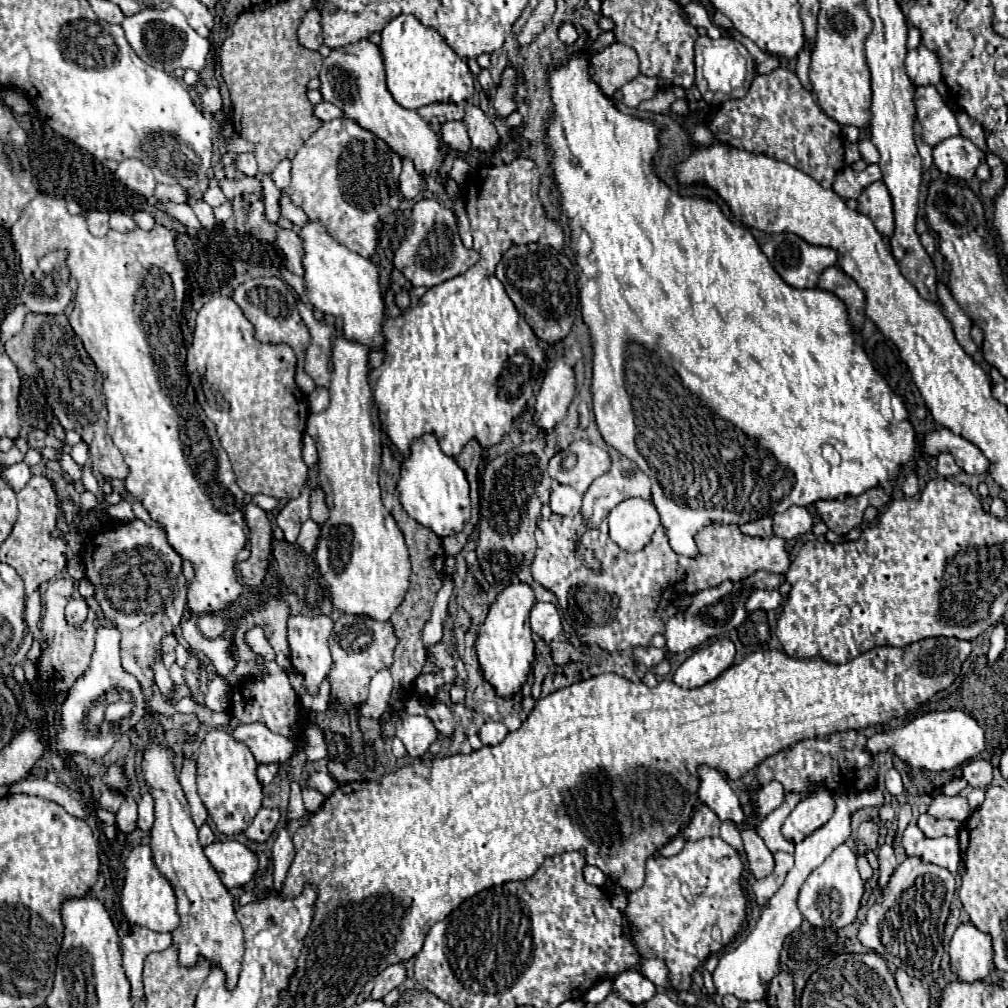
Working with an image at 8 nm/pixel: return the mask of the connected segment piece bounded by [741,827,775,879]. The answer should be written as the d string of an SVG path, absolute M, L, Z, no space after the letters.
M753 827L741 829L741 839L745 845L745 855L747 855L747 863L749 863L751 873L757 879L767 877L773 871L775 863L773 863L771 851L765 847L763 839L757 835L757 831Z

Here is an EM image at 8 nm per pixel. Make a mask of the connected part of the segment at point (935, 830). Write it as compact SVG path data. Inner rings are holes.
M927 813L919 815L917 825L923 831L923 835L929 837L929 839L935 839L935 837L941 837L941 835L955 837L959 833L959 827L961 827L959 821L953 821L953 819L935 819L935 817L927 815Z

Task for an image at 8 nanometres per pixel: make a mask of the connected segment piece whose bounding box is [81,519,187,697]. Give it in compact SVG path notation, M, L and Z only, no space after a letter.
M139 519L97 535L84 549L81 558L85 563L85 575L95 587L95 599L107 619L121 631L123 669L139 679L149 697L153 683L151 665L157 653L161 653L161 639L165 633L177 633L187 605L181 557L169 547L163 529L149 527Z

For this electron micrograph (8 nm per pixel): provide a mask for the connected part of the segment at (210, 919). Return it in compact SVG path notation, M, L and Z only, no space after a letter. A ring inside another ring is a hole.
M151 719L149 727L155 731L155 739L149 743L145 751L143 773L155 797L155 825L151 829L151 851L155 867L173 885L177 897L177 913L181 917L181 925L171 933L173 947L177 949L179 963L183 967L193 967L203 959L211 961L211 965L221 967L221 971L227 977L225 985L233 989L237 985L243 961L243 929L235 917L233 895L221 883L217 871L207 861L203 847L197 839L197 827L193 825L193 819L189 815L185 793L173 773L171 753L159 745L163 731L159 729L155 719Z

